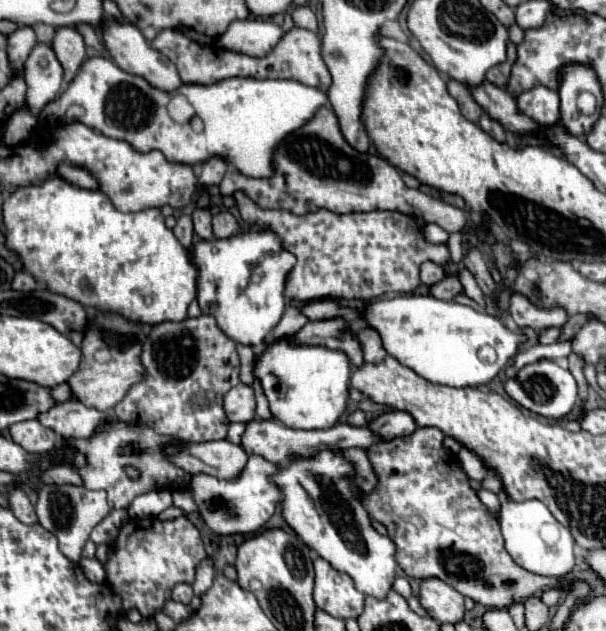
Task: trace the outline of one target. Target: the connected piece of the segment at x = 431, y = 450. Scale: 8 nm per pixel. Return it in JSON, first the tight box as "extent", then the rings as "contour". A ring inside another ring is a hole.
{"extent":[362,427,562,609],"contour":[[[420,427],[408,437],[394,437],[368,449],[368,459],[380,483],[374,493],[362,493],[364,507],[368,509],[372,519],[386,525],[388,537],[396,543],[396,561],[404,569],[404,573],[416,579],[442,579],[462,595],[488,609],[508,609],[512,603],[522,603],[528,597],[534,597],[550,587],[562,587],[562,579],[542,577],[514,563],[510,553],[504,549],[498,519],[480,501],[476,489],[472,489],[470,479],[466,473],[462,473],[464,469],[460,467],[456,455],[452,455],[442,445],[444,437],[446,435],[440,429]]]}

